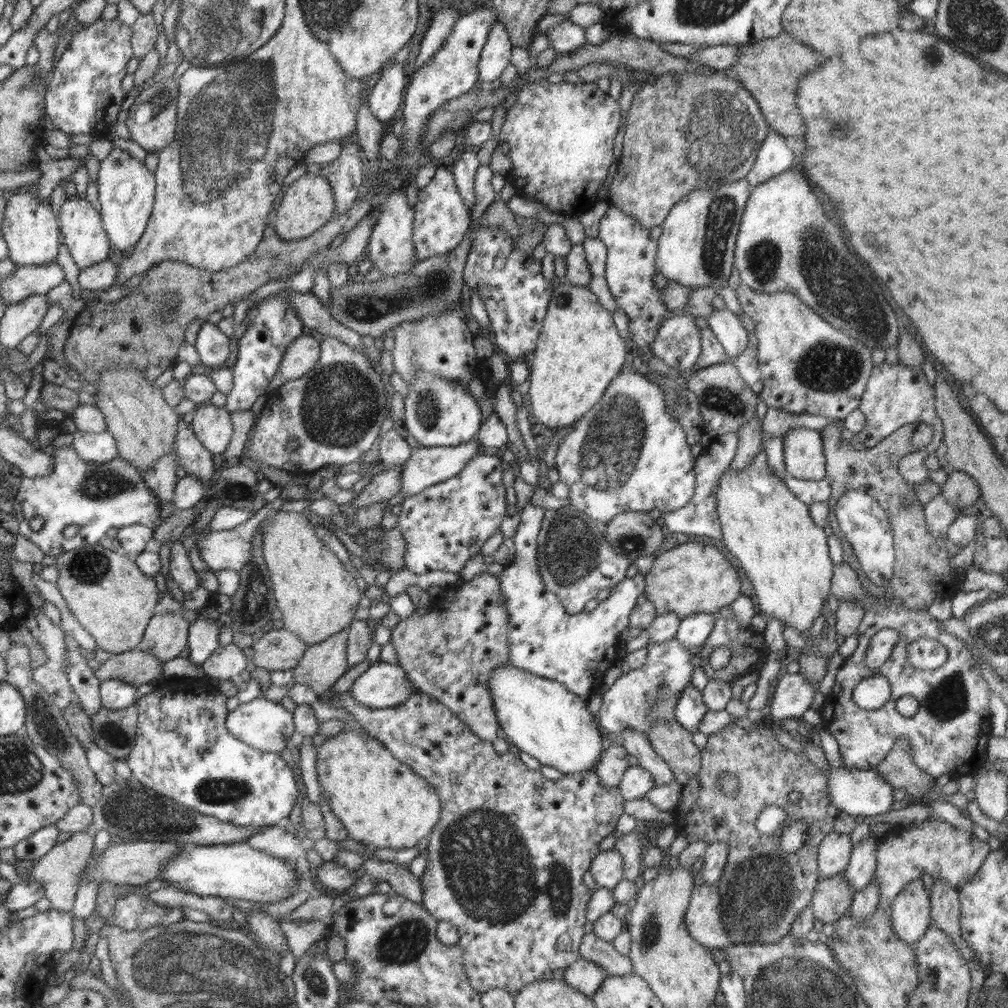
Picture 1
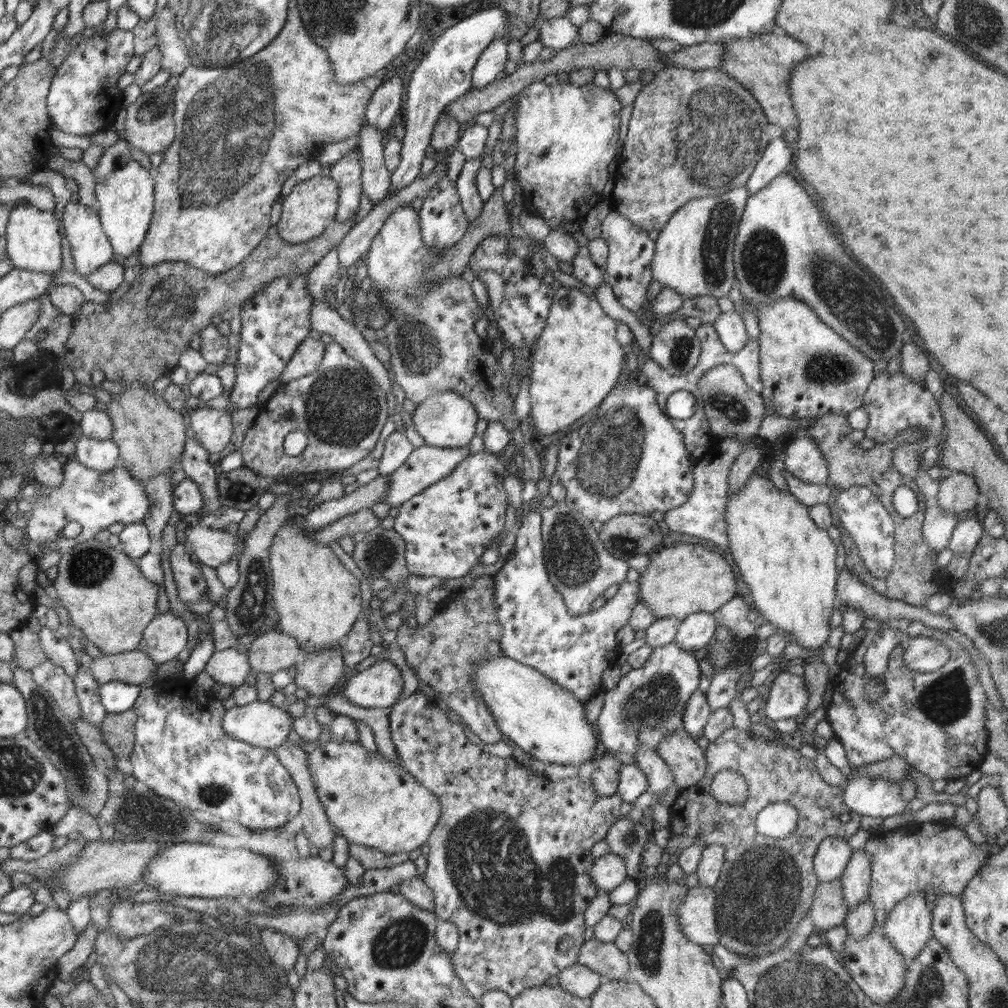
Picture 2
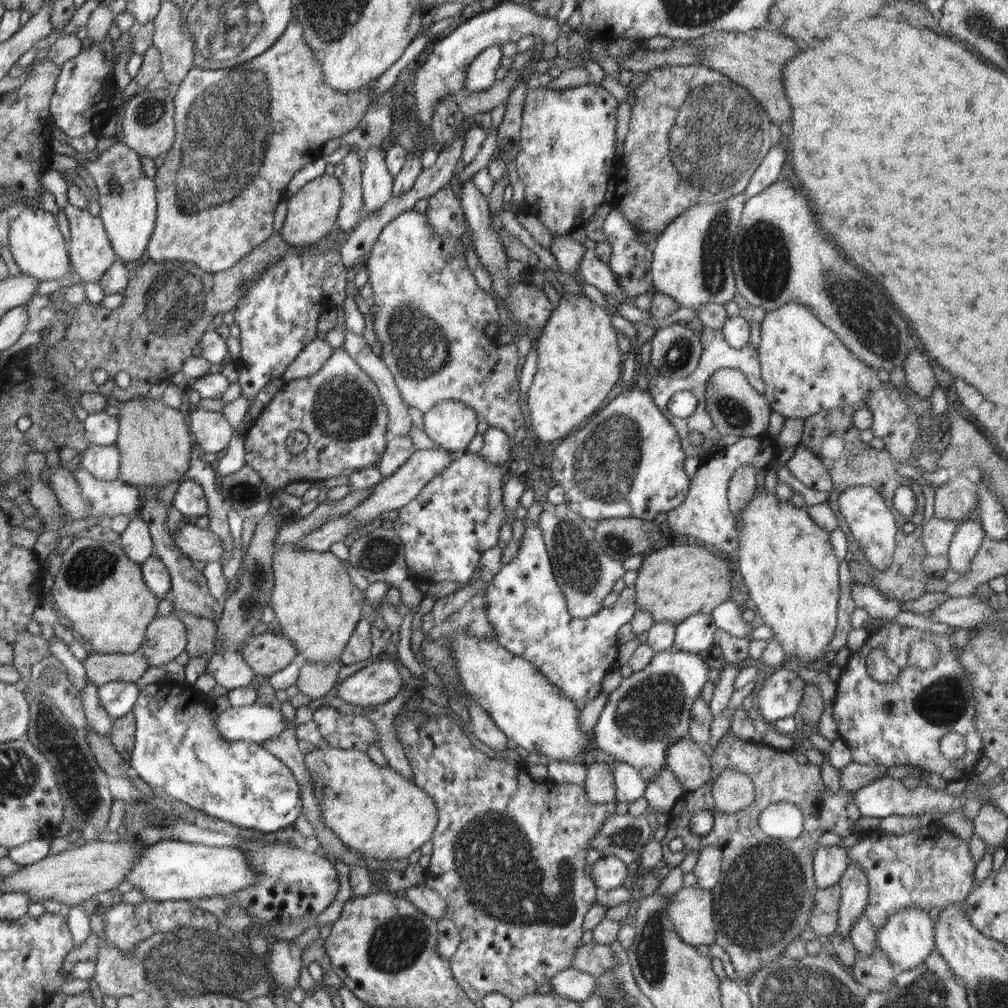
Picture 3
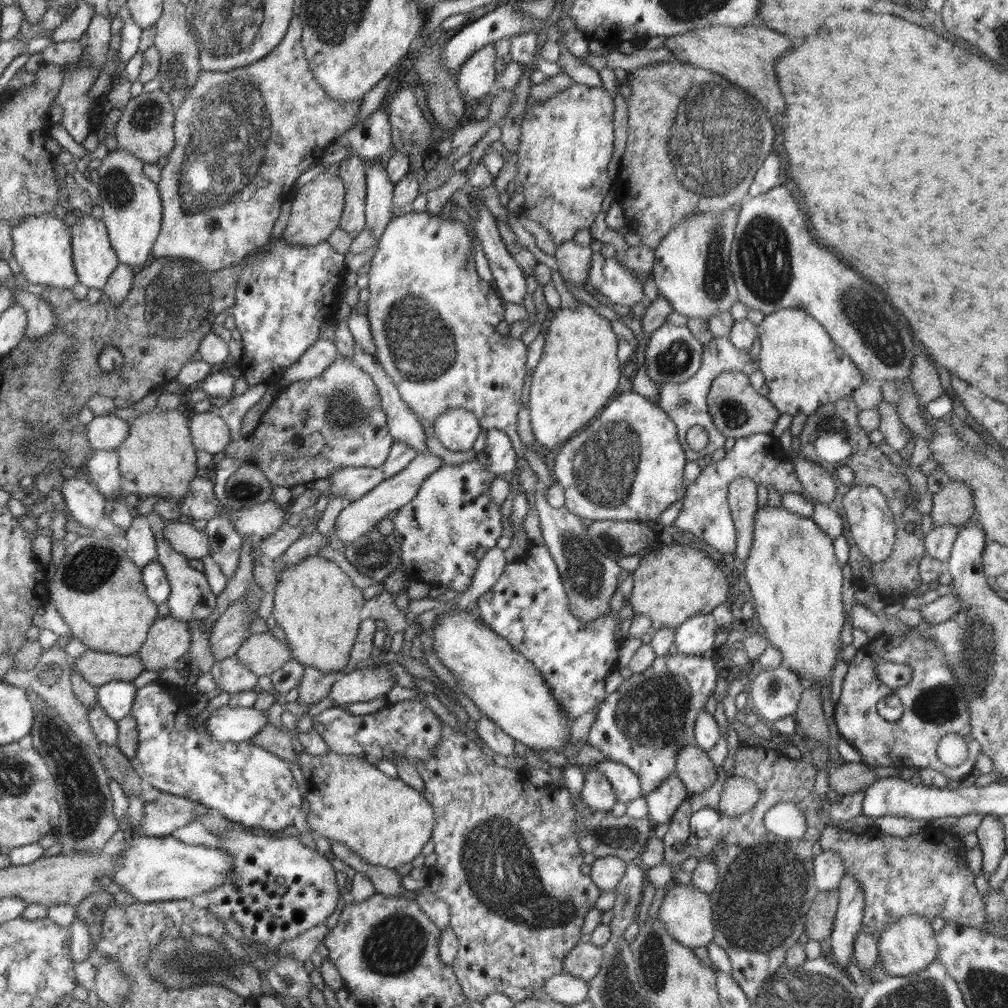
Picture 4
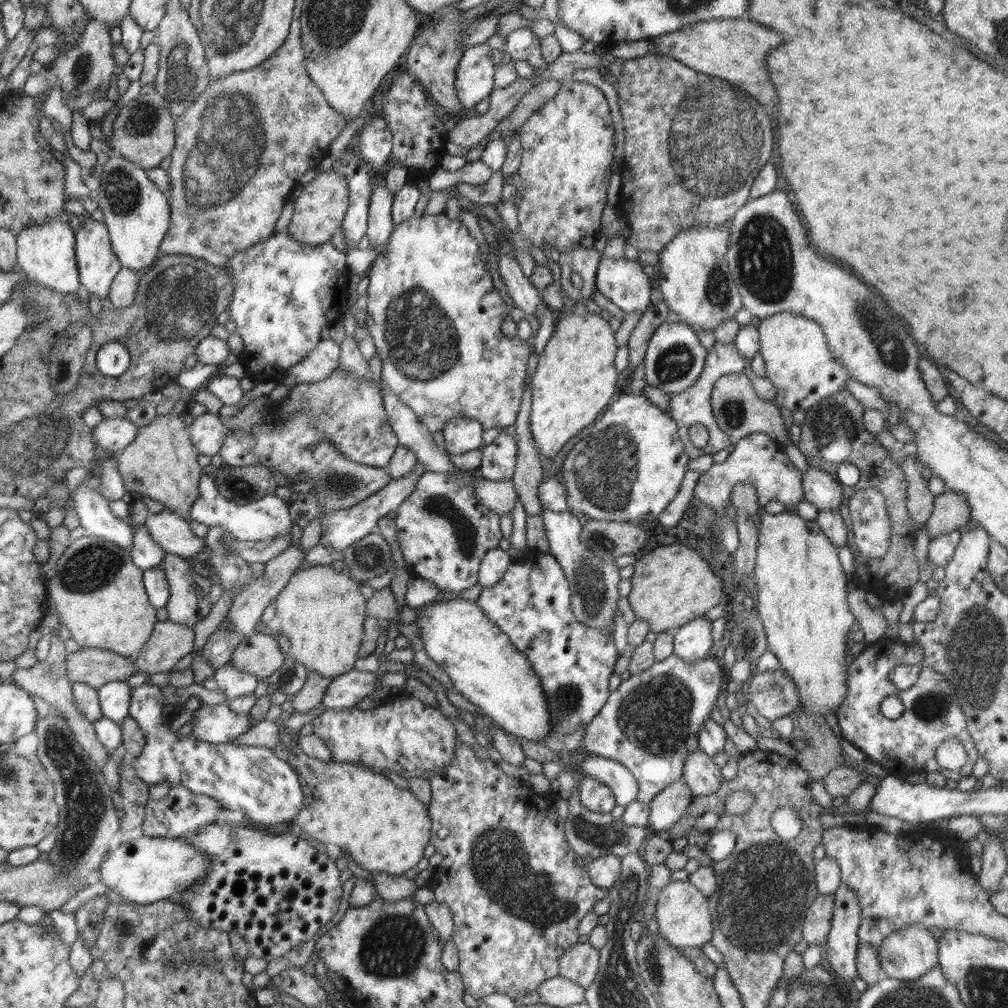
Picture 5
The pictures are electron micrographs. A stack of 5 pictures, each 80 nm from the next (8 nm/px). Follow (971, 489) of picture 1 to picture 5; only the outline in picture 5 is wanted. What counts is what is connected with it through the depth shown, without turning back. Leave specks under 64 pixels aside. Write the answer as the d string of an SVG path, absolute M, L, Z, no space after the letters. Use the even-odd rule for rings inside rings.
M947 489L933 500L931 517L927 520L929 538L948 534L971 520L971 510L965 496Z

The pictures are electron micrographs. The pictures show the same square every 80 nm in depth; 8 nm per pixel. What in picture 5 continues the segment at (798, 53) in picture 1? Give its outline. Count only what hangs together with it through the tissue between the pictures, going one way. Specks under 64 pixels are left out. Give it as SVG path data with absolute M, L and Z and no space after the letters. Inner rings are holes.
M750 18L695 22L680 30L652 38L652 44L657 46L658 54L675 58L701 73L726 79L764 106L778 104L766 56L772 52L772 48L778 48L782 40L770 28L758 22L750 22Z

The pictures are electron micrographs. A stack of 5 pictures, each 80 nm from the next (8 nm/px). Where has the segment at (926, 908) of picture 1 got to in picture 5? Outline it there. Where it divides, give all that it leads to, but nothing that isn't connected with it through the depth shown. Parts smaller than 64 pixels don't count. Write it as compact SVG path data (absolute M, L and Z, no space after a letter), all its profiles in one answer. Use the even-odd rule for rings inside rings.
M906 925L886 936L877 949L879 965L888 978L901 981L916 980L939 964L939 946L936 938L922 925Z

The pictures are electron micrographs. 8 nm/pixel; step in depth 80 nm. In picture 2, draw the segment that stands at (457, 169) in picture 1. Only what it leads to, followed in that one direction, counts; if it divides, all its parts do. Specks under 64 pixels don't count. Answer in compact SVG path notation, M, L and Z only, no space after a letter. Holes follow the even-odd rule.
M479 159L465 160L465 164L456 182L457 194L460 200L464 216L469 224L474 224L478 216L484 210L484 201L478 193L476 186L476 174L482 167Z

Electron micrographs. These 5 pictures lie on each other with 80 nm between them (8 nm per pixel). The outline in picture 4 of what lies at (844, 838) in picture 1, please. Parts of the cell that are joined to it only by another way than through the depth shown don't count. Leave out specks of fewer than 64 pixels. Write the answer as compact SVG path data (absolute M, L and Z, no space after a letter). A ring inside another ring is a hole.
M823 850L814 857L813 873L815 885L819 891L837 889L845 875L842 857L836 851Z

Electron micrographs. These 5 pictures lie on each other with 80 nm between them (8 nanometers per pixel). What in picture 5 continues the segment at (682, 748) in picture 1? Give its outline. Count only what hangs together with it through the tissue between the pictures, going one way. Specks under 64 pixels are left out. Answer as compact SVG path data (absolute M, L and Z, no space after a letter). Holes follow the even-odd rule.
M698 748L684 759L682 781L687 784L694 797L710 796L720 790L720 783L724 780L720 770L713 758Z

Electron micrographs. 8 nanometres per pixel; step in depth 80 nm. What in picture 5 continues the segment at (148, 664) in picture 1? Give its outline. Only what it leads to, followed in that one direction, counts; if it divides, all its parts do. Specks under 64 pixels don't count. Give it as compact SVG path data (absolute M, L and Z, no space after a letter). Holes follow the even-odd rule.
M82 647L74 653L66 652L66 678L70 684L82 682L98 690L108 682L128 681L136 673L132 664L132 659L129 657L108 650Z

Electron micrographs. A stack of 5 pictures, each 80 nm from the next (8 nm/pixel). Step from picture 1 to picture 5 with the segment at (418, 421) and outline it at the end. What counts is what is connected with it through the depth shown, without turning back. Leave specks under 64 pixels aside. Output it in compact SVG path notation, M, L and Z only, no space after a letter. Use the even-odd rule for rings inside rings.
M471 418L448 419L441 431L444 436L444 448L449 454L461 455L478 449L482 444L482 425Z

